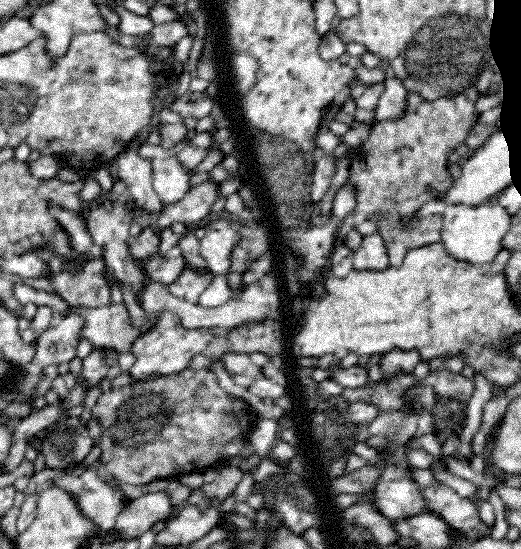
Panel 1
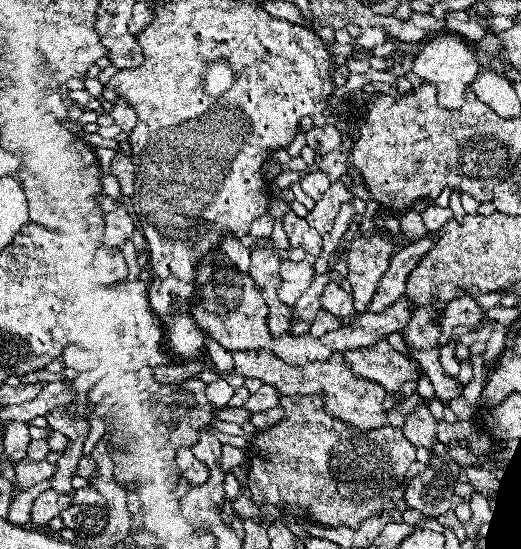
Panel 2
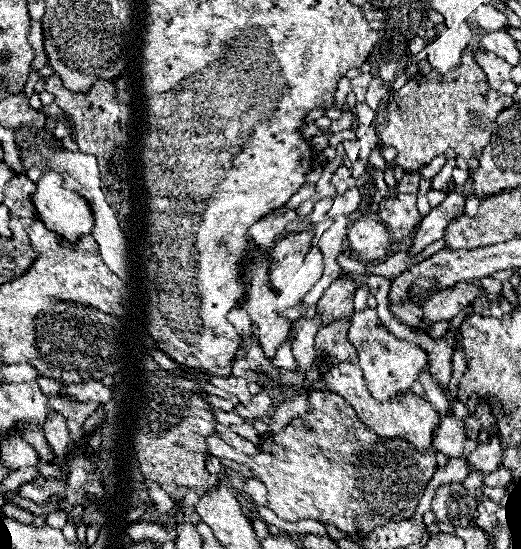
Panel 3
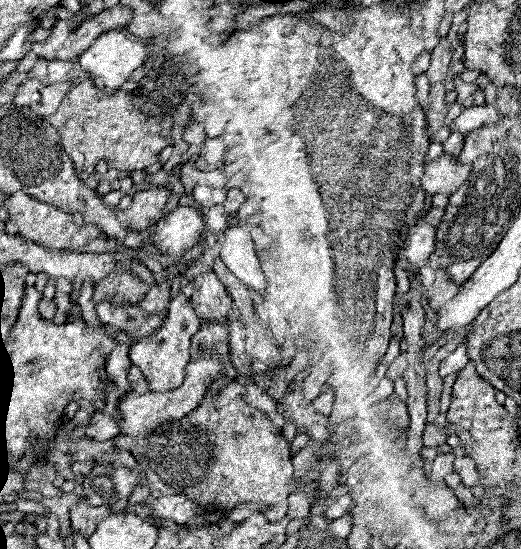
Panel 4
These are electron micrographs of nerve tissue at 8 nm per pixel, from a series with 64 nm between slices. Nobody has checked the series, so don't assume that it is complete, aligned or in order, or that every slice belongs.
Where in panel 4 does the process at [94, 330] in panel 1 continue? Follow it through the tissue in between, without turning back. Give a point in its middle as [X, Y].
[163, 361]

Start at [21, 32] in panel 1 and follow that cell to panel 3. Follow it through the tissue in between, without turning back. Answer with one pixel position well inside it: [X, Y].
[497, 71]

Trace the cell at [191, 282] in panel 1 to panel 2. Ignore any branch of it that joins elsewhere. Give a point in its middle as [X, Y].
[324, 322]

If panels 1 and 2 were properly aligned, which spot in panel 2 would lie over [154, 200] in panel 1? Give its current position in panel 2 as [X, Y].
[328, 231]

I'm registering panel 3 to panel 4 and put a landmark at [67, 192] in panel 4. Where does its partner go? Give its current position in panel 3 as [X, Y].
[484, 185]

